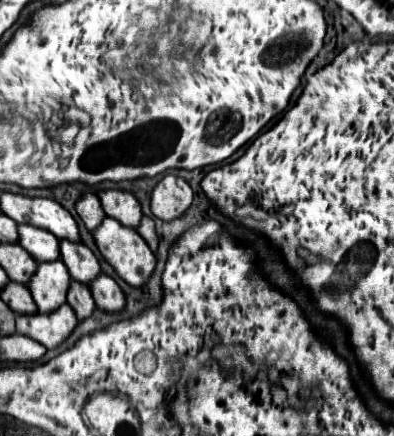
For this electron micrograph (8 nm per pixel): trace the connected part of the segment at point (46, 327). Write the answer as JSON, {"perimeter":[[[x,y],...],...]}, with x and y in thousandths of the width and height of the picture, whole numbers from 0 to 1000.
{"perimeter":[[[173,695],[122,722],[41,722],[46,764],[107,787],[117,800],[142,800],[162,787],[193,745],[198,732]]]}

